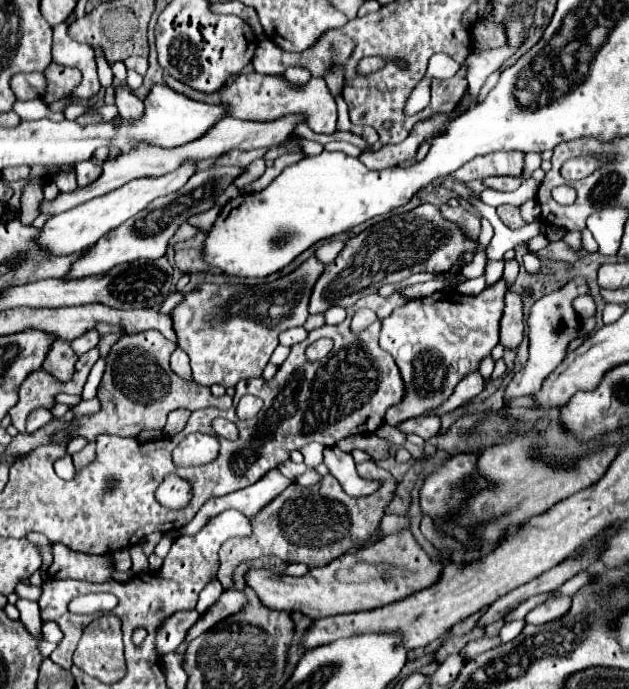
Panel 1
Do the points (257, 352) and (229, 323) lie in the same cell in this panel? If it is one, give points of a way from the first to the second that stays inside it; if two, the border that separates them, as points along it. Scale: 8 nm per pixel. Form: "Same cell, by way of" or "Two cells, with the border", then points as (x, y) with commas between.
Same cell, by way of (247, 347)

